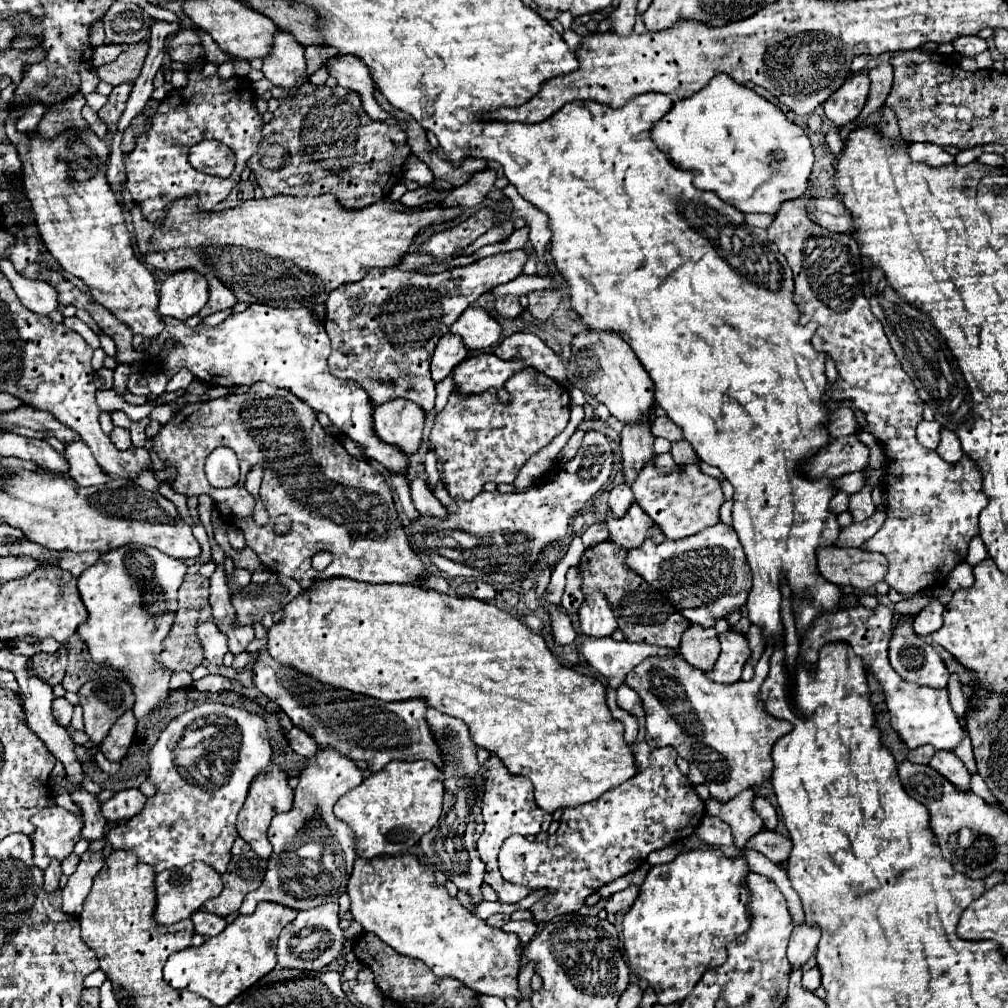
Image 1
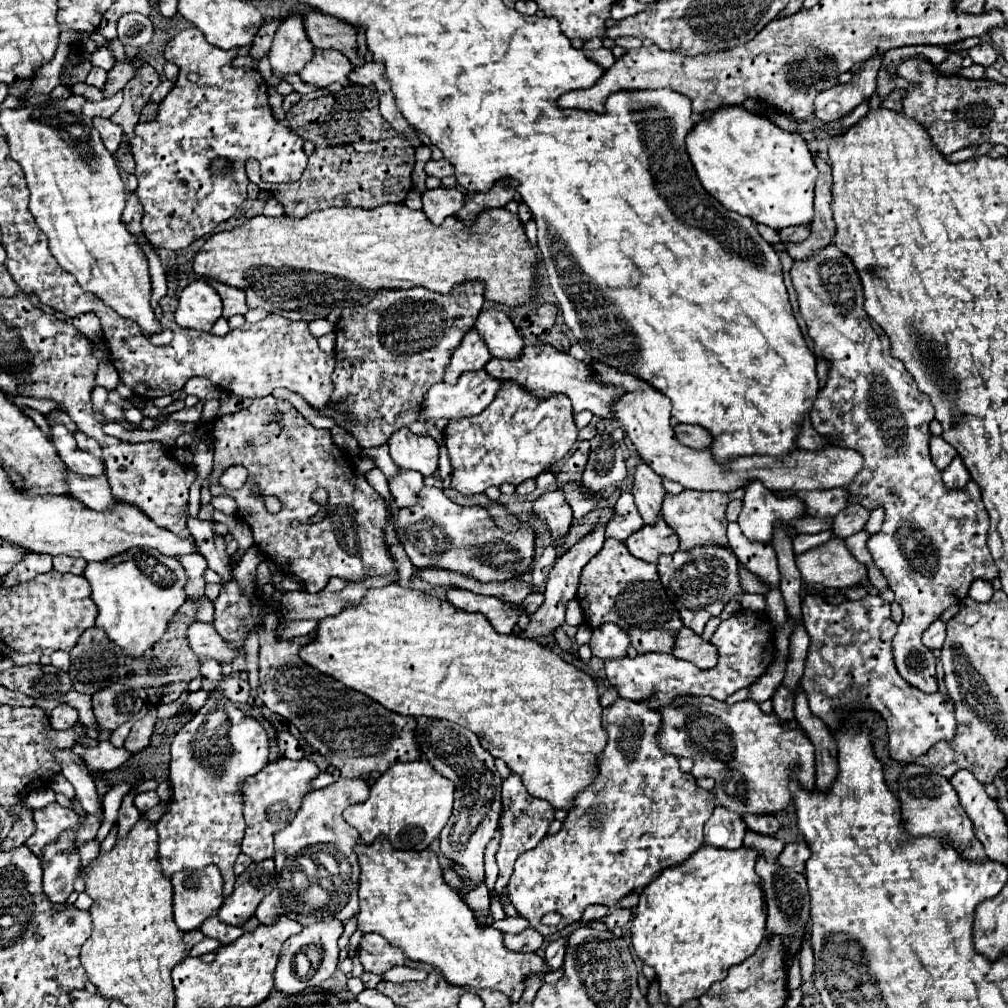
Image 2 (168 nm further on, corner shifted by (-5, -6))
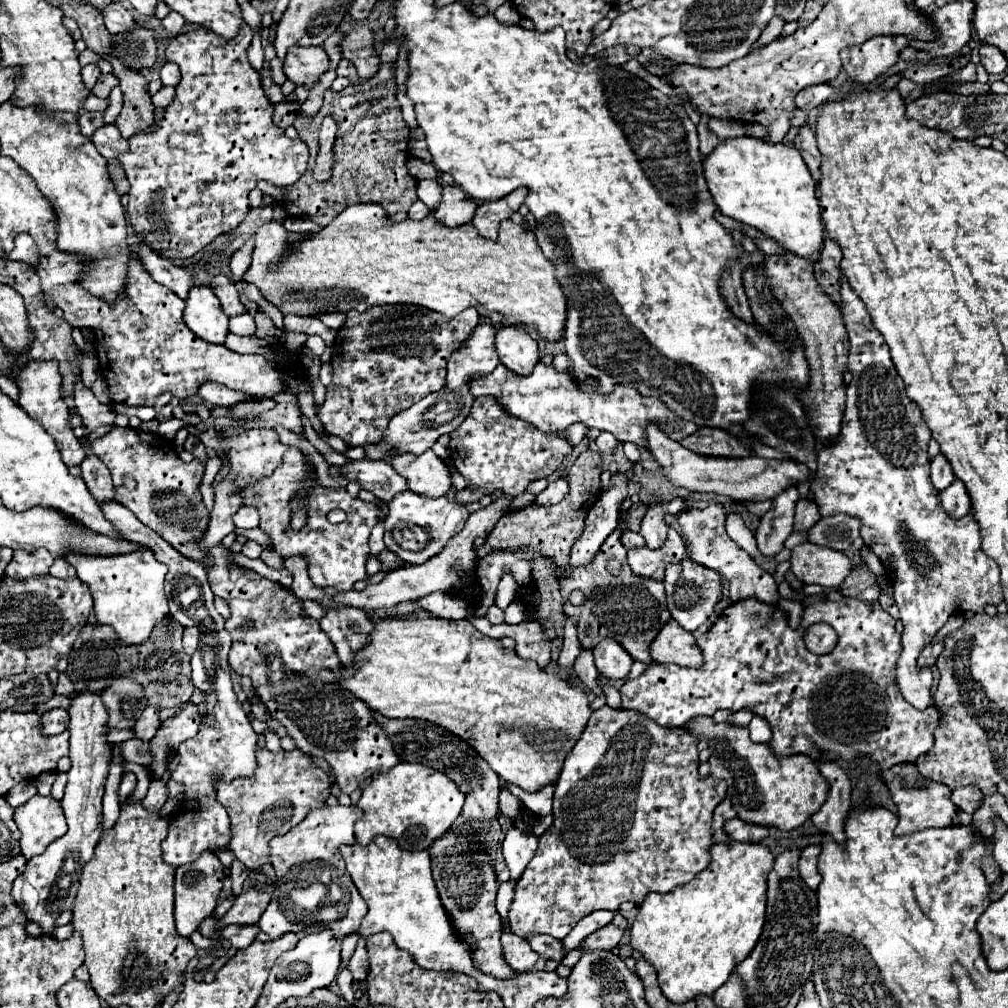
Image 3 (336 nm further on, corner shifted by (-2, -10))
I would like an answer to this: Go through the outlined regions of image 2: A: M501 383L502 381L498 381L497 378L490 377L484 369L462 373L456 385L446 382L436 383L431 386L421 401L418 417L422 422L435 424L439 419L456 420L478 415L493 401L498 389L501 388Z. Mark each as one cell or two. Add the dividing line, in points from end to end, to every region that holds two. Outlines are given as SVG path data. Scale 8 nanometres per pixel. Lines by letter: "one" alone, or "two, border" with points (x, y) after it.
A: one

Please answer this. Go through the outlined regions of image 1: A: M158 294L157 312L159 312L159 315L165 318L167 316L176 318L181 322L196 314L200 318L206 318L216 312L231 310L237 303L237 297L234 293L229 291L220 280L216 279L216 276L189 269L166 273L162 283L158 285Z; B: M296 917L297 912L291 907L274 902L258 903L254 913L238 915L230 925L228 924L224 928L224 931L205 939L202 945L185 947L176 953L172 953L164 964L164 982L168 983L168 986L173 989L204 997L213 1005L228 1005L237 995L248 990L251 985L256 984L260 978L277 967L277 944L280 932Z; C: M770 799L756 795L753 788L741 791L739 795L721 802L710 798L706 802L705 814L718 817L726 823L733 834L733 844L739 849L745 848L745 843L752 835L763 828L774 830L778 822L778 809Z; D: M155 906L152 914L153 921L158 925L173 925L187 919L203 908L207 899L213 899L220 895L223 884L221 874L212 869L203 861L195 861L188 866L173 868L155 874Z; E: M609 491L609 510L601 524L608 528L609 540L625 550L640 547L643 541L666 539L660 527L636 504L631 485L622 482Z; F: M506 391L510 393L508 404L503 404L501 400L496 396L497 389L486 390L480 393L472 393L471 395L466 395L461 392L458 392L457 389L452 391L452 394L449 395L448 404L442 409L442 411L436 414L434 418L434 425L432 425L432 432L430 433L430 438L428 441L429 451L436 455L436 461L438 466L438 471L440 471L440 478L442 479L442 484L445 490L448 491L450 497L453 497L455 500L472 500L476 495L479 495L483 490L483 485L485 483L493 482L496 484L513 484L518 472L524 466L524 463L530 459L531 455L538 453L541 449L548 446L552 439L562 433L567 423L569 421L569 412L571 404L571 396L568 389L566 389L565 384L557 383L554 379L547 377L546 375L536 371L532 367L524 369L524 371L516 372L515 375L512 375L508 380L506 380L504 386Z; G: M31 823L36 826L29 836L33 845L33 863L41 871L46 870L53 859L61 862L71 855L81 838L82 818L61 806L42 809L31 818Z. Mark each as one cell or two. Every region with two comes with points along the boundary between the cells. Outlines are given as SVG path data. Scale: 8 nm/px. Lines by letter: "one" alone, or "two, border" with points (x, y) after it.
A: two, border (206, 275), (207, 301), (197, 313)
B: one
C: two, border (756, 795), (753, 798), (752, 807), (761, 819), (764, 827)
D: one
E: two, border (634, 502), (619, 516), (609, 510)
F: one
G: one

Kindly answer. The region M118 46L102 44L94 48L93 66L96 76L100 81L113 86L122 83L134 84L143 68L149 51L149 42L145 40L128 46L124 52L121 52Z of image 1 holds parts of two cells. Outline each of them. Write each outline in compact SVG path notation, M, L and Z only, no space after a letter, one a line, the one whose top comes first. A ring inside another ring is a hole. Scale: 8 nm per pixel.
M148 40L128 46L128 49L120 52L120 55L111 63L95 68L96 76L100 81L105 81L113 86L122 83L134 84L138 80L148 51Z
M110 44L110 45L99 45L99 47L94 48L93 54L93 66L98 68L100 65L105 65L114 61L118 55L120 55L121 49L119 45Z

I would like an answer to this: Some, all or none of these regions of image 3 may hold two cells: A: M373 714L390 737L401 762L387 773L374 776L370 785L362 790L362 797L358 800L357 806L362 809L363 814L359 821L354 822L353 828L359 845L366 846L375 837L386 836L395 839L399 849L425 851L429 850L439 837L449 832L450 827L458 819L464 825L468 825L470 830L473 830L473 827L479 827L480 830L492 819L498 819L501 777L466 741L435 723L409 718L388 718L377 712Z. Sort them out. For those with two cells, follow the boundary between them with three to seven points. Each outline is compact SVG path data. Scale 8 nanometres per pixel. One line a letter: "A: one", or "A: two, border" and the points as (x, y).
A: two, border (401, 761), (406, 760), (425, 764), (443, 772), (464, 795), (459, 818)

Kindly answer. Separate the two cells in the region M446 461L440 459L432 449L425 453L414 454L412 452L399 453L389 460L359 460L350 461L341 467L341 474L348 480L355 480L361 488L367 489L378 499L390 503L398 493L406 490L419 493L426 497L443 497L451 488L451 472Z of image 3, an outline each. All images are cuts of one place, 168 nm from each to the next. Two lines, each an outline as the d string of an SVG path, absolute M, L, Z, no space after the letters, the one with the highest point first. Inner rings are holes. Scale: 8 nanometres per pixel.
M432 449L425 453L399 453L388 461L392 469L408 481L408 490L426 497L443 497L451 488L451 472L446 461Z
M384 459L350 461L341 467L341 474L348 480L357 481L361 488L388 504L398 493L408 490L408 481L398 475Z

